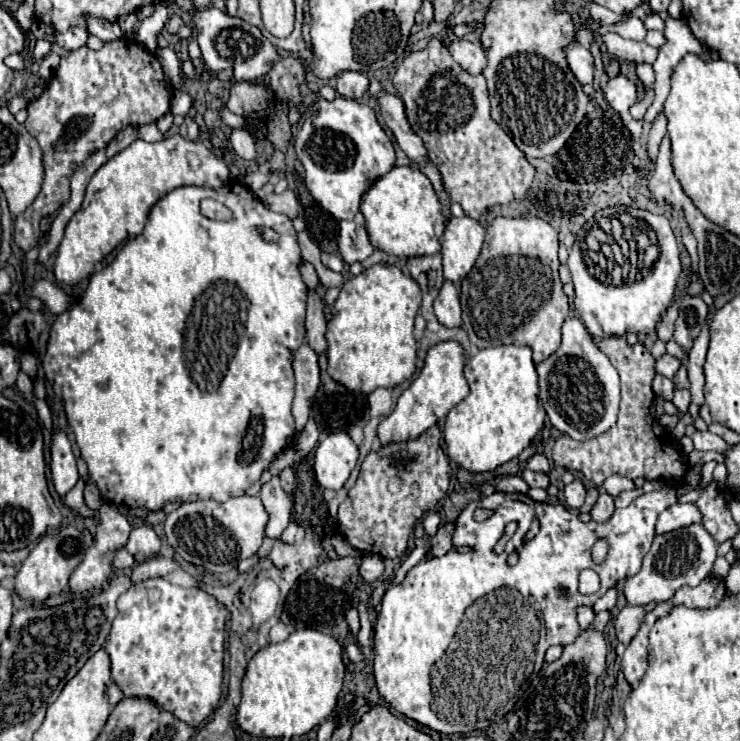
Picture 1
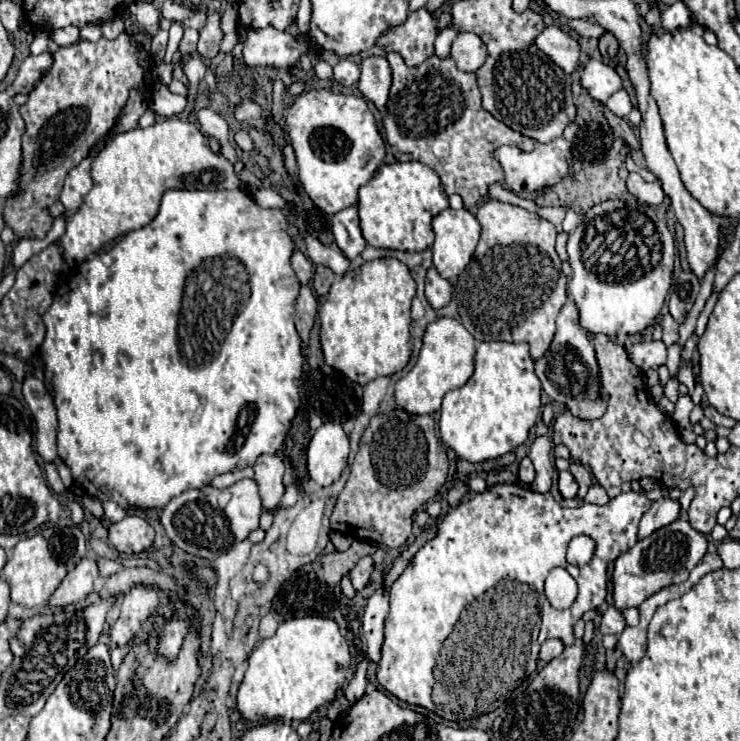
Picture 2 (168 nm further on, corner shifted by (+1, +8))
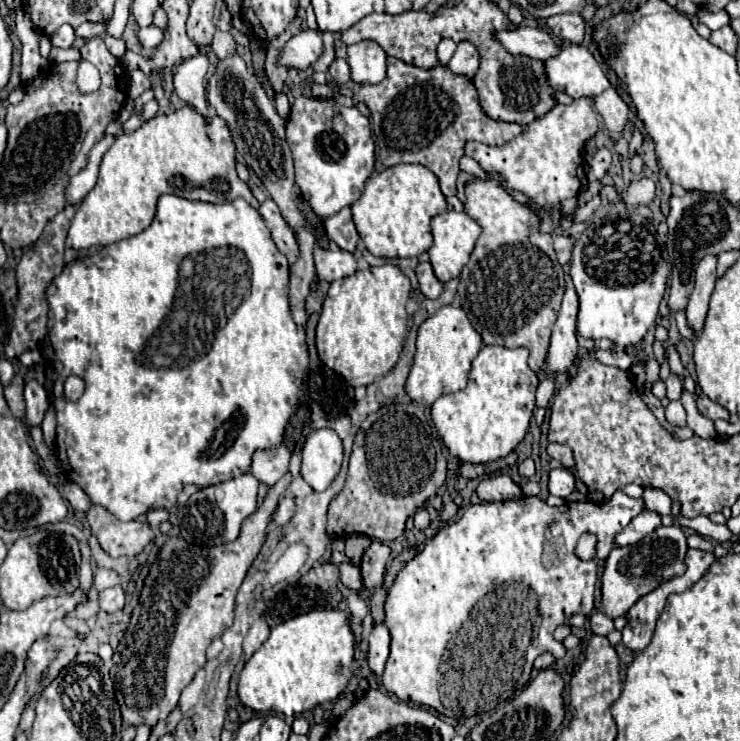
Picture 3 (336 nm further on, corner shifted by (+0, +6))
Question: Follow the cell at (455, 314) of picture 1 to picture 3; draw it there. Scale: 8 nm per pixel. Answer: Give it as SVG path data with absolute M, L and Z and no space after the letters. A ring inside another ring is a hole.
M422 260L416 268L416 276L418 276L418 282L420 282L420 290L426 298L430 300L436 300L442 292L444 292L444 284L438 282L438 278L434 276L434 270L430 266L428 260Z

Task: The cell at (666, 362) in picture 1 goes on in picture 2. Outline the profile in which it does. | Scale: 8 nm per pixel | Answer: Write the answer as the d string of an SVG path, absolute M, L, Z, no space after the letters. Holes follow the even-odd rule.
M651 340L651 342L639 342L639 344L627 344L627 354L631 356L631 362L639 366L641 370L657 370L667 360L667 346L662 340Z

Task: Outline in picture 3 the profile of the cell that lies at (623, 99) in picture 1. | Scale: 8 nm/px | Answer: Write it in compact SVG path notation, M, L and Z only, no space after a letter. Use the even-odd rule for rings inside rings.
M562 46L562 52L544 64L552 86L556 90L564 90L572 98L596 98L610 88L610 80L604 70L584 46Z

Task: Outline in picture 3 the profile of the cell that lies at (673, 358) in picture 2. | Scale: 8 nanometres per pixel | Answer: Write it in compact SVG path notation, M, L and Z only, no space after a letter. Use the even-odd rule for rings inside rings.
M676 374L668 376L666 388L668 388L668 400L680 400L680 396L682 396L682 384L680 384Z

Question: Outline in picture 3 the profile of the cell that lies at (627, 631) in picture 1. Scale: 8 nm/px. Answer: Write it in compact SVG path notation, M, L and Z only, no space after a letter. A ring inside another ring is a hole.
M594 612L590 616L590 626L592 626L592 632L600 636L608 636L614 630L612 618L608 618L604 612Z

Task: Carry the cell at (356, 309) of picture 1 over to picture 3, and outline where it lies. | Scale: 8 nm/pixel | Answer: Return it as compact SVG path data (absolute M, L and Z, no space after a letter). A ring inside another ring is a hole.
M394 264L356 270L352 276L332 282L316 326L320 360L342 374L354 388L370 386L376 378L386 376L402 352L408 328L408 298L410 280Z

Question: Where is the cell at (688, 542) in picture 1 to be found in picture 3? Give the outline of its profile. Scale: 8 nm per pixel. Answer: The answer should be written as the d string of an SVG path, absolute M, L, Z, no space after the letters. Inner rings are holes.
M660 526L644 540L634 546L616 548L606 558L606 568L602 576L602 606L610 618L624 616L642 596L656 590L666 580L686 572L686 534L680 526Z

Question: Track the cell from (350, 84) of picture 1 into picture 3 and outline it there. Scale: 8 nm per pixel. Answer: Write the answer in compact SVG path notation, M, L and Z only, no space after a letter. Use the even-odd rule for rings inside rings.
M336 58L332 64L330 64L330 78L336 82L336 84L346 84L346 82L350 82L350 66L348 66L348 62L346 60L342 60L342 58Z

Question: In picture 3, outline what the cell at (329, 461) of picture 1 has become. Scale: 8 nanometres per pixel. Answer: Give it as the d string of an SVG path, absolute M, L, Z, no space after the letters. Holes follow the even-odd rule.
M332 428L314 430L306 438L306 444L302 448L302 478L316 492L324 492L332 484L332 480L338 476L340 466L342 466L342 440L338 438L338 434Z

